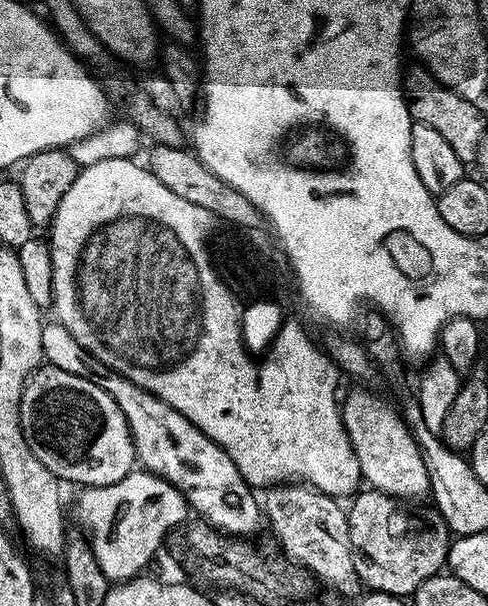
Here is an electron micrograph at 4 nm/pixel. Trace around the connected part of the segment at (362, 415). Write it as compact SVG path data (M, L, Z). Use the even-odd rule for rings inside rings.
M361 389L365 391L353 391L349 396L344 396L341 403L341 420L347 429L347 437L351 441L351 449L355 449L355 457L359 461L361 478L366 484L370 483L373 491L381 491L384 495L390 495L392 499L410 501L409 499L421 499L430 494L429 474L427 465L423 465L423 457L419 445L413 434L409 432L409 426L405 424L402 414L393 409L385 399L380 399L373 389Z

